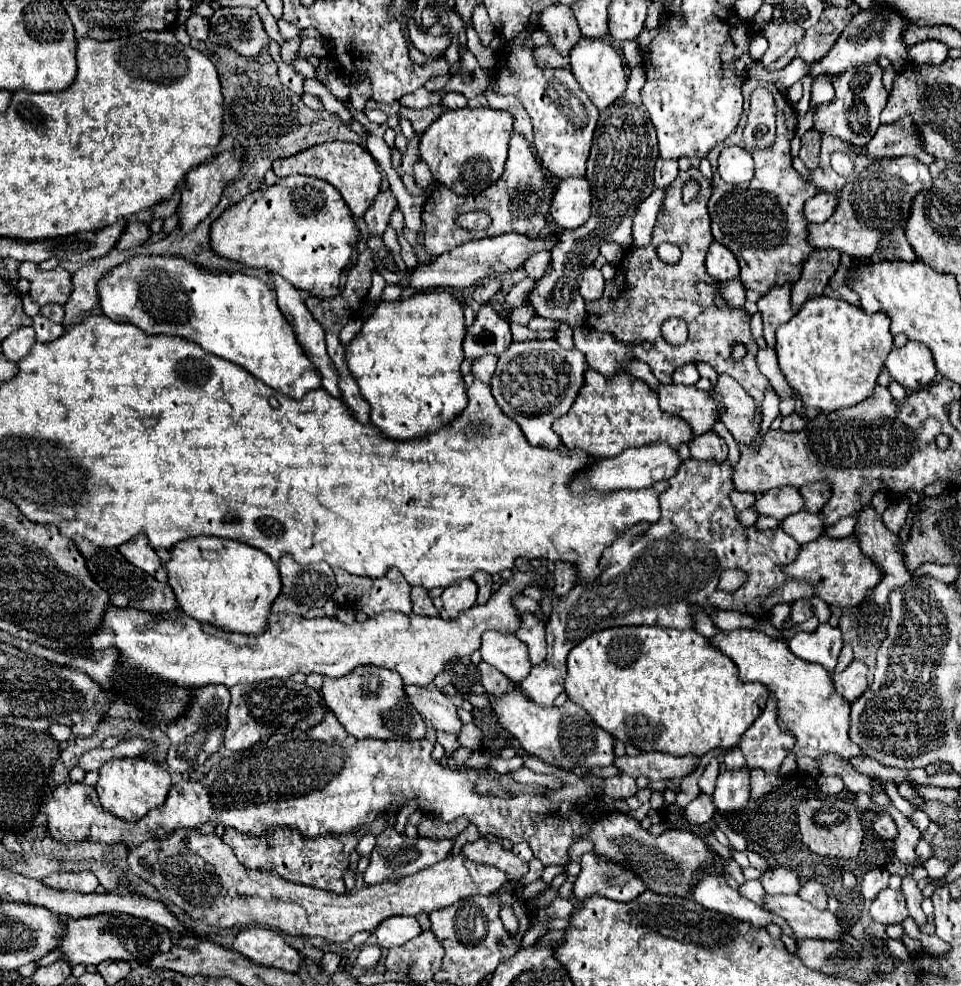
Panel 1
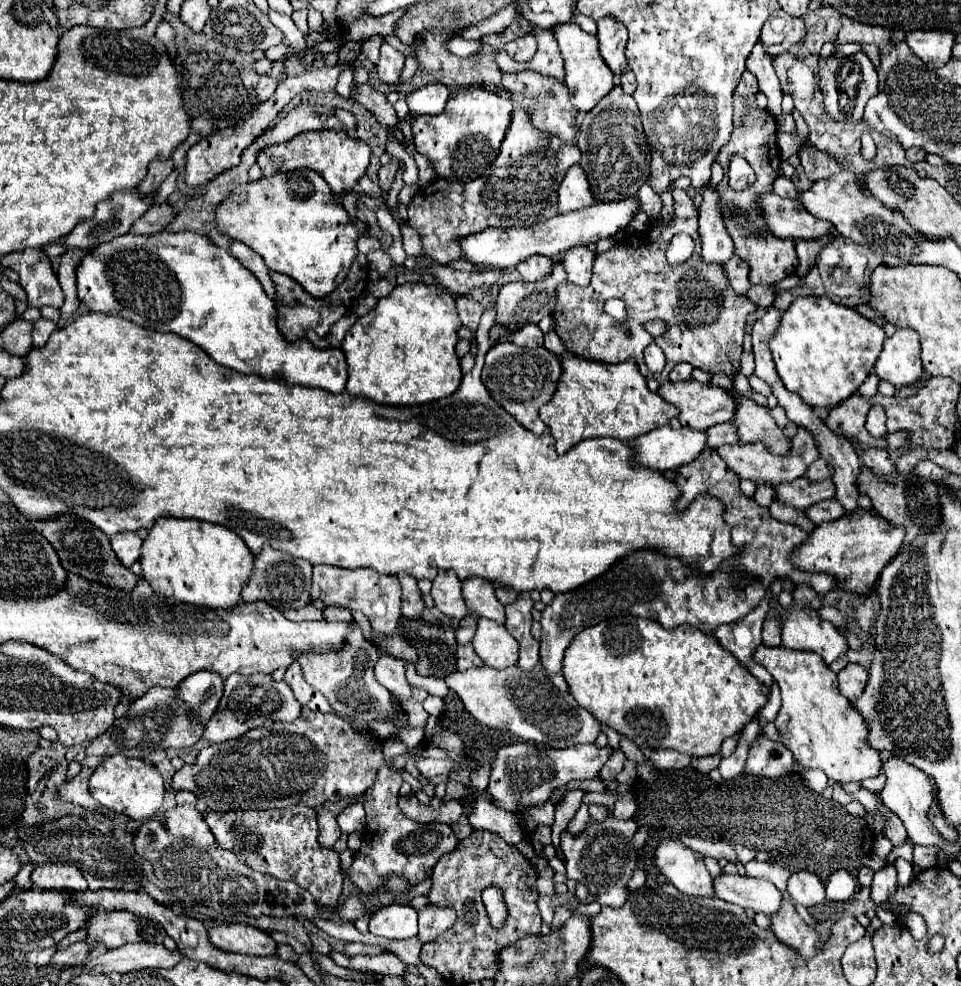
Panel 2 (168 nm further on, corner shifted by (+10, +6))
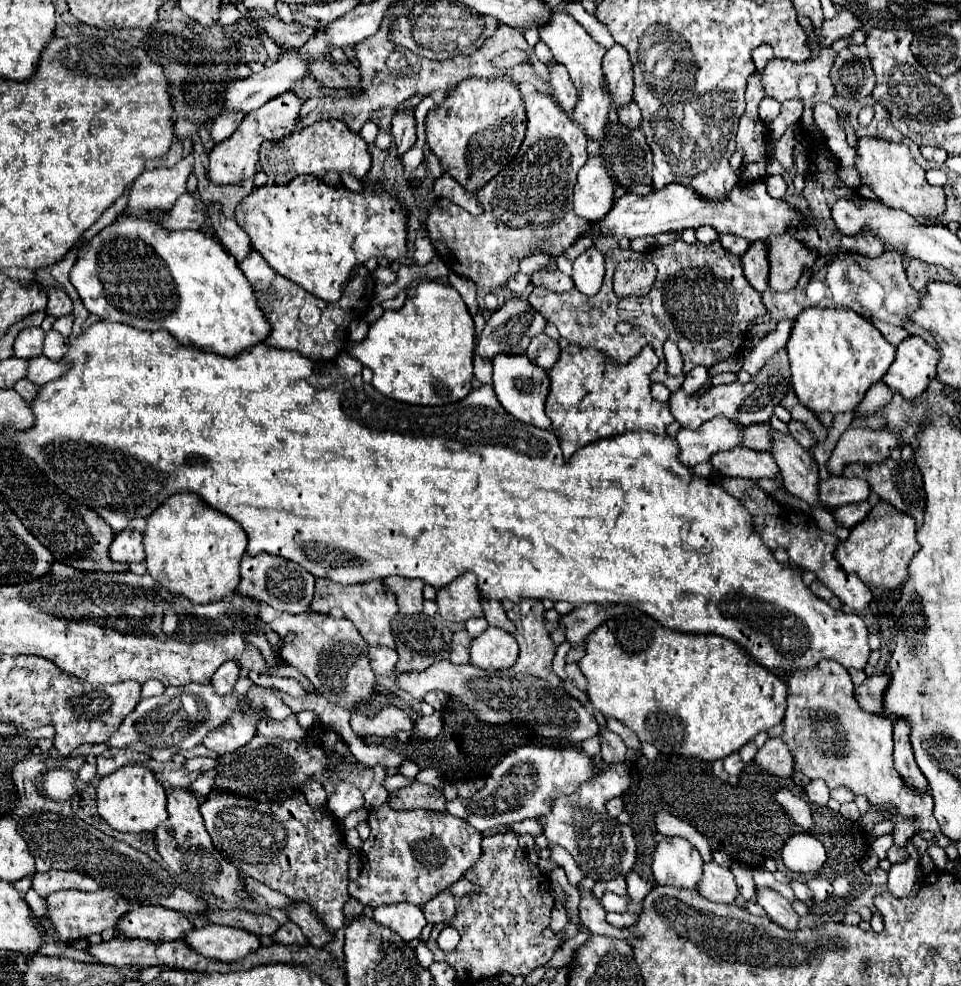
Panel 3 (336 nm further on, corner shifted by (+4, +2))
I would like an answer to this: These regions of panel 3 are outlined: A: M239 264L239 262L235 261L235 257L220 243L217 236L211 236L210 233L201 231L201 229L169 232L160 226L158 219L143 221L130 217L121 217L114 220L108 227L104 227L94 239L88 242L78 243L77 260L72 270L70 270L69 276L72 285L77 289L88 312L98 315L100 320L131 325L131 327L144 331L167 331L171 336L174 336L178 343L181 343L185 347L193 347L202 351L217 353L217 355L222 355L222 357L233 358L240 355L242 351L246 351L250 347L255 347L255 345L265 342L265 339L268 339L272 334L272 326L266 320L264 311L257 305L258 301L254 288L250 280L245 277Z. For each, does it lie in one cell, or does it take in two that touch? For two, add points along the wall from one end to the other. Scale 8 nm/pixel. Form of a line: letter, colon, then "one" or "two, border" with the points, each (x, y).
A: one

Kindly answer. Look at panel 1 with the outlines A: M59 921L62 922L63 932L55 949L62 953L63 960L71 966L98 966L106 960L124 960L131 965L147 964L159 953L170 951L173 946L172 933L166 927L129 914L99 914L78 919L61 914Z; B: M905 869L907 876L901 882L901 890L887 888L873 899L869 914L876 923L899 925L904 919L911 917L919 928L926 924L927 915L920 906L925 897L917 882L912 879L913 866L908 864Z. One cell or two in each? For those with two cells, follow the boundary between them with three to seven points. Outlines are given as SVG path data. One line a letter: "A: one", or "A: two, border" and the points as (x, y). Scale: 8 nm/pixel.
A: one
B: two, border (901, 889), (905, 903), (909, 916)

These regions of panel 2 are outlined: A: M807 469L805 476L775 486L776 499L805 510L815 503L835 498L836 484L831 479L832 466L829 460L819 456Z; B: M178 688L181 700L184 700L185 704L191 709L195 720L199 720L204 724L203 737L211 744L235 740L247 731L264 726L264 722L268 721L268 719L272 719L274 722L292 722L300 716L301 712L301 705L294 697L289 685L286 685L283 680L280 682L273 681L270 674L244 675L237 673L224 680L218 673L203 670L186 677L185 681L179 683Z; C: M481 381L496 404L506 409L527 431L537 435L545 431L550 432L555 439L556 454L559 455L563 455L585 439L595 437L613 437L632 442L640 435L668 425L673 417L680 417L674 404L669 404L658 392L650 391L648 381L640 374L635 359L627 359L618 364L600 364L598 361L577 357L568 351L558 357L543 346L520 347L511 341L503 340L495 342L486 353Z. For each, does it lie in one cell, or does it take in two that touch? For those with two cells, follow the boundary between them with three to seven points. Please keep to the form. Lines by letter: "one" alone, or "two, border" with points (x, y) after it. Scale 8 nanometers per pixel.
A: two, border (805, 475), (809, 480), (830, 478)
B: two, border (225, 680), (216, 710), (204, 725)
C: two, border (559, 357), (562, 371), (556, 388), (538, 411), (538, 416), (547, 430)

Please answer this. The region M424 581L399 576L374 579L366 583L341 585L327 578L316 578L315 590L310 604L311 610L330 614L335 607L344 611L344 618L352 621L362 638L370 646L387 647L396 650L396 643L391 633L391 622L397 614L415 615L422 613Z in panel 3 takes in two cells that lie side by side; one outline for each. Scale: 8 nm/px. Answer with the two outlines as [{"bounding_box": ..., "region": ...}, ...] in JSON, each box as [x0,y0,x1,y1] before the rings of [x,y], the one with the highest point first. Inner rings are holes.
[{"bounding_box":[383,576,424,615],"region":[[[399,576],[383,579],[384,588],[396,596],[398,612],[401,615],[415,615],[422,613],[424,581]]]},{"bounding_box":[310,578,399,650],"region":[[[316,578],[315,590],[310,604],[311,610],[318,613],[330,614],[335,607],[344,611],[344,618],[352,621],[362,638],[370,646],[387,647],[396,650],[396,643],[391,633],[393,617],[399,614],[396,596],[384,588],[384,582],[374,579],[366,583],[341,585],[327,578]]]}]

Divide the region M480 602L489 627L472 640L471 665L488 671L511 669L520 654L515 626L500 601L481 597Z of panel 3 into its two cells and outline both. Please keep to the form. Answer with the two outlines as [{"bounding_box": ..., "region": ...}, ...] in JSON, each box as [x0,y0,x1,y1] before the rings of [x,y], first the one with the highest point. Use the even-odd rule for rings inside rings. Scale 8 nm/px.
[{"bounding_box":[480,597,515,634],"region":[[[481,597],[480,602],[483,609],[483,618],[488,622],[489,626],[500,627],[500,629],[515,634],[515,626],[508,619],[507,613],[500,601]]]},{"bounding_box":[471,626,520,671],"region":[[[489,626],[472,640],[471,665],[488,671],[511,669],[520,654],[515,634]]]}]

